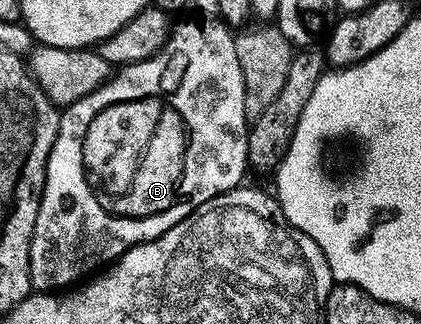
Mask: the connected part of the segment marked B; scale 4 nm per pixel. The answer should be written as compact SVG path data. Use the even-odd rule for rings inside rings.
M214 20L215 21L183 21L180 25L176 24L171 32L168 33L167 41L161 47L161 51L157 51L149 59L141 59L141 63L122 66L118 72L108 77L104 85L97 87L97 91L85 95L85 99L77 99L77 103L68 105L62 110L59 118L57 139L49 151L49 159L47 160L47 182L43 185L43 194L39 200L37 223L33 227L31 254L29 255L32 290L63 291L68 287L74 286L76 283L82 282L84 279L90 278L96 271L102 270L104 267L118 261L120 255L126 251L126 249L132 249L134 245L139 245L142 241L157 239L162 233L169 231L169 227L181 223L181 219L188 217L197 207L201 207L207 201L212 201L217 195L229 192L229 190L236 188L236 186L242 182L239 180L242 179L243 172L248 172L249 169L247 163L247 130L249 128L249 118L245 111L245 79L241 75L241 63L237 63L237 47L235 46L235 37L233 36L232 30L228 28L222 20ZM149 91L155 91L155 93L157 93L157 99L159 99L159 115L157 115L157 121L155 121L155 125L153 125L153 129L157 129L157 133L155 133L155 137L153 137L153 145L151 145L151 151L149 151L151 155L149 155L149 159L147 159L147 163L145 163L141 175L137 175L137 187L135 187L135 191L133 191L133 195L131 195L131 199L135 199L137 203L129 203L131 207L125 207L125 209L127 209L127 221L113 221L113 219L107 219L107 215L101 213L101 209L97 207L97 203L103 201L107 195L91 197L87 185L83 185L81 151L79 151L81 139L83 139L83 133L85 133L85 127L87 127L89 119L93 117L93 113L99 111L99 107L103 107L103 105L107 105L107 103L113 103L113 101L119 101L119 99L145 95L145 93L149 93Z

